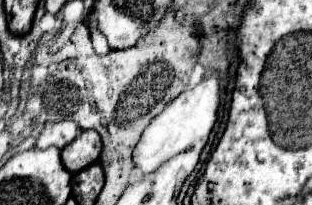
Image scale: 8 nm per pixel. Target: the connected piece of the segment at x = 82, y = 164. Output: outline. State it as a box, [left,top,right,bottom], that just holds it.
[62,130,102,174]

